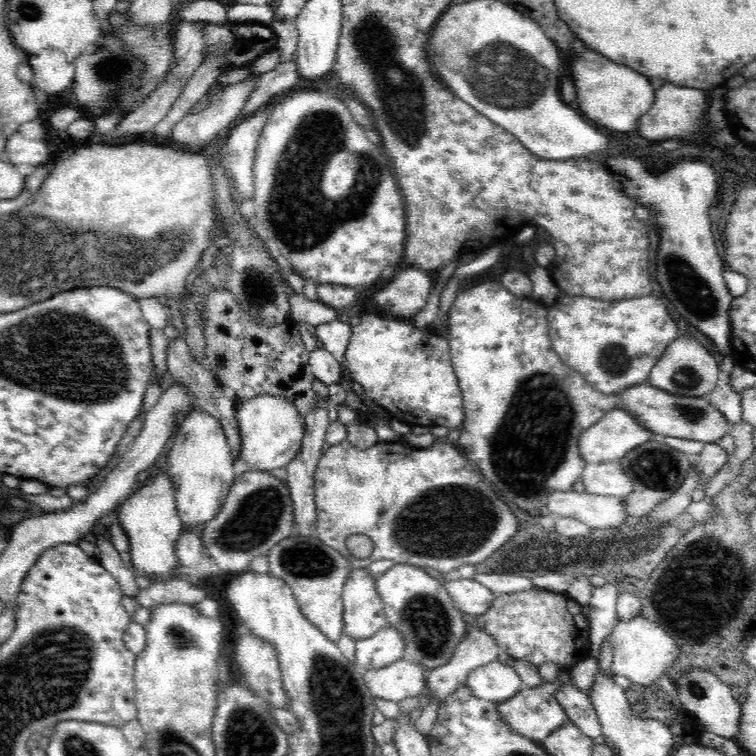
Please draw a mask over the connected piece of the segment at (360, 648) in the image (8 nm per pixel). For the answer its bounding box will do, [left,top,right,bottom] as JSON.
[355,626,404,672]

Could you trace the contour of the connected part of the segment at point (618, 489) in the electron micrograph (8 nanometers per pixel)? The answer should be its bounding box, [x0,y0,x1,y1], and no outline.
[581,462,633,499]

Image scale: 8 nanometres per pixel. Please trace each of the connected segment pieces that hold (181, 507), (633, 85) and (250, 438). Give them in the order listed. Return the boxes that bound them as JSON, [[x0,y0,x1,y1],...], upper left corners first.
[[167,409,234,530],[570,40,654,132],[236,394,305,472]]

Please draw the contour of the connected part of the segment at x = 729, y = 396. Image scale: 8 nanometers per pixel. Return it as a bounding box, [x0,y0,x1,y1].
[707,355,743,426]

